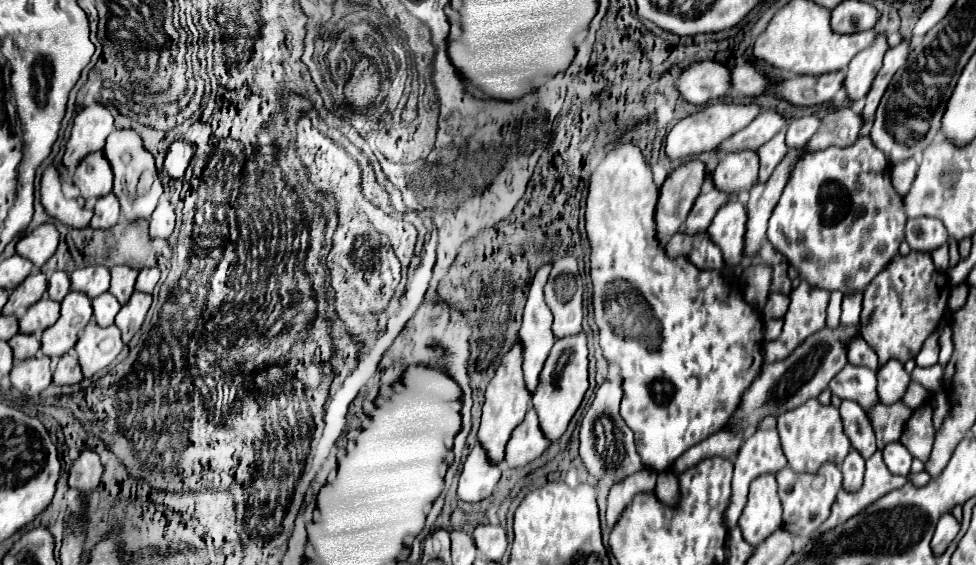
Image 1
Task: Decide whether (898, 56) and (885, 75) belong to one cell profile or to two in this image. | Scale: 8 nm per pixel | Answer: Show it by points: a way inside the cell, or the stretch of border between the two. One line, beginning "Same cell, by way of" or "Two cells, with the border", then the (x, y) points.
Same cell, by way of (892, 67)

